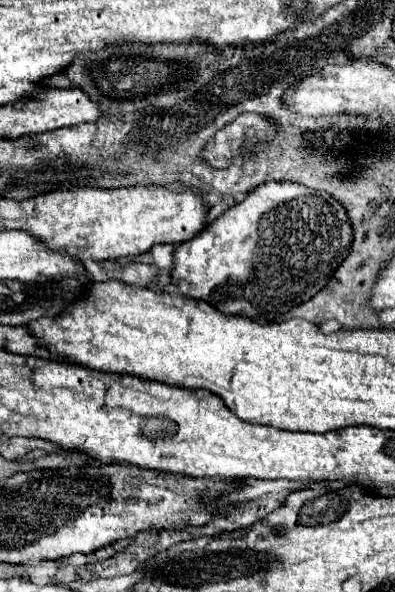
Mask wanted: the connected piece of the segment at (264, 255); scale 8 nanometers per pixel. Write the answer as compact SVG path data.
M266 181L252 189L246 199L206 225L194 239L174 249L172 281L178 291L192 299L204 299L224 315L262 319L262 315L284 315L292 307L312 299L346 259L352 229L344 207L328 193L298 183Z

